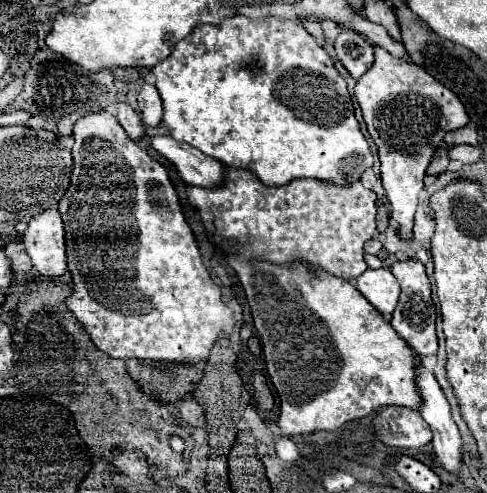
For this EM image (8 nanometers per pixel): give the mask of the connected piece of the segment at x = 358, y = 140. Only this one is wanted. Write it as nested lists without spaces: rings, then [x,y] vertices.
[[[235,15],[235,17],[225,17],[217,25],[201,23],[199,27],[195,27],[191,31],[189,37],[181,39],[173,47],[171,55],[165,61],[161,61],[159,65],[153,67],[153,75],[155,75],[155,87],[159,89],[159,95],[163,99],[163,123],[169,127],[169,135],[175,141],[189,143],[189,145],[197,147],[199,151],[207,153],[209,157],[215,157],[215,159],[227,163],[229,167],[247,169],[247,171],[255,173],[261,179],[261,183],[265,183],[267,187],[281,187],[297,177],[309,177],[309,179],[317,179],[317,181],[337,183],[339,187],[349,187],[351,183],[355,183],[361,177],[361,173],[365,169],[369,169],[373,165],[373,155],[371,155],[369,143],[361,135],[359,123],[355,119],[353,101],[347,91],[345,79],[337,73],[337,69],[333,67],[333,61],[325,53],[325,49],[297,21],[287,21],[287,19],[279,19],[279,17],[263,17],[263,19],[255,21],[245,15]]]

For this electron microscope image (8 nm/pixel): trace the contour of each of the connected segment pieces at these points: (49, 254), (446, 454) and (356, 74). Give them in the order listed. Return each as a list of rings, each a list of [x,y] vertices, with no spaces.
[[[47,209],[29,221],[23,245],[43,277],[61,277],[67,271],[65,229],[57,209]]]
[[[417,361],[415,365],[415,385],[421,395],[419,413],[433,431],[433,451],[445,465],[445,469],[455,477],[459,477],[461,447],[463,447],[461,435],[455,421],[451,419],[449,403],[435,375],[423,365],[423,361]]]
[[[353,31],[335,39],[335,53],[353,79],[359,79],[373,65],[373,45]]]

